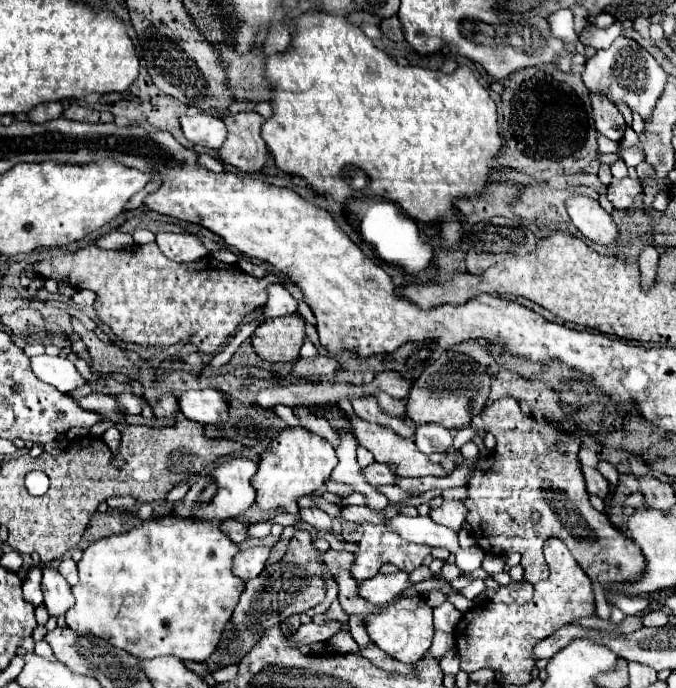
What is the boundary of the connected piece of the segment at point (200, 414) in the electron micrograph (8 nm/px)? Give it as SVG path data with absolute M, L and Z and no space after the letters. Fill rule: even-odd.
M218 389L186 391L178 399L186 419L202 425L218 425L228 419L228 401Z

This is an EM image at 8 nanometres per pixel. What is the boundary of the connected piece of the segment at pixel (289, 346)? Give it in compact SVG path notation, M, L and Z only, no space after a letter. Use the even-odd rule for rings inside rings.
M300 315L266 321L252 335L252 347L256 355L270 363L296 361L300 357L300 347L304 341L304 319Z

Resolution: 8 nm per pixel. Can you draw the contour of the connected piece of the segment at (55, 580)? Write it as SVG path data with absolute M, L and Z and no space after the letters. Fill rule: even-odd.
M44 567L42 591L44 591L44 607L52 617L64 615L70 609L70 605L74 605L74 595L70 591L70 585L52 567Z

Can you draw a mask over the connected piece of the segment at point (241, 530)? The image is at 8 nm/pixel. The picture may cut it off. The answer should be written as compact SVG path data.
M236 519L234 521L224 521L222 529L234 543L242 543L242 541L248 539L248 527L244 523L236 521Z

